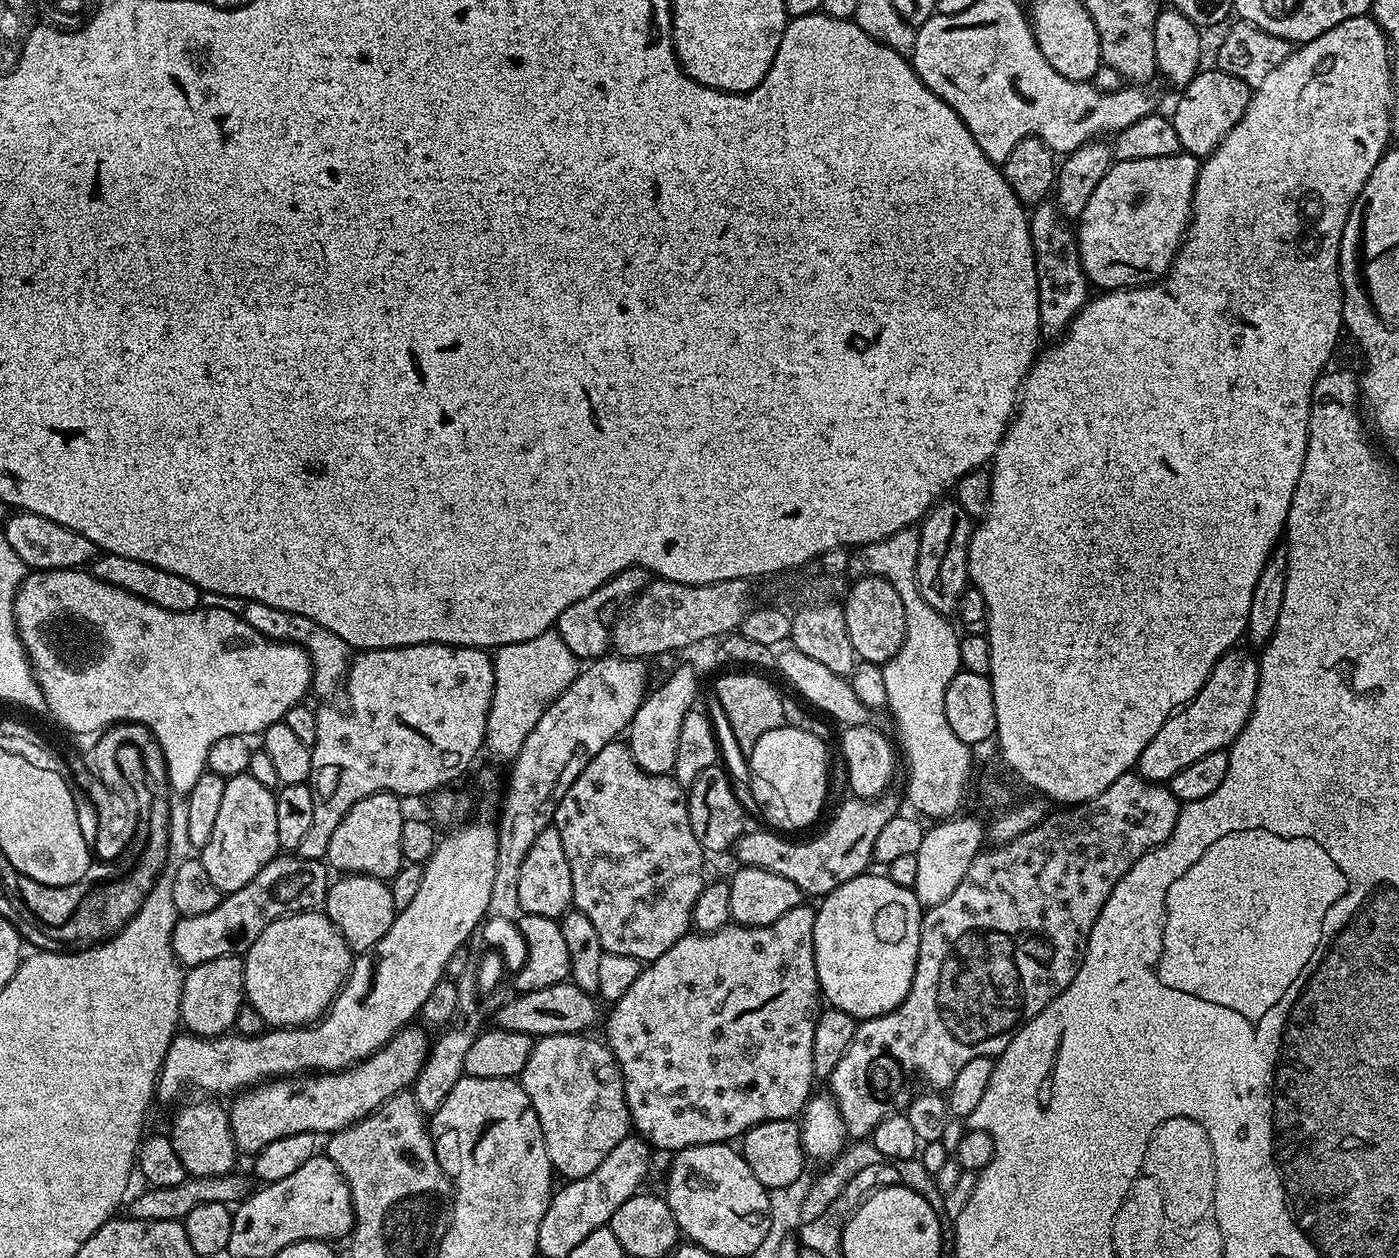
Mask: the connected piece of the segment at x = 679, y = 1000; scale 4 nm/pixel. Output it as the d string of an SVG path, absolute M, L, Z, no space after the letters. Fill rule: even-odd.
M800 903L797 908L782 914L778 922L770 926L747 928L744 924L729 922L716 932L689 934L683 936L666 954L657 960L645 963L630 990L622 994L611 1005L612 1014L608 1018L608 1049L614 1054L624 1079L624 1093L628 1103L631 1127L643 1136L653 1149L660 1148L667 1154L681 1152L684 1148L699 1144L723 1144L743 1137L744 1133L767 1120L790 1120L803 1113L805 1104L813 1095L814 1089L814 1026L822 1011L822 993L816 977L814 962L814 918L816 908Z

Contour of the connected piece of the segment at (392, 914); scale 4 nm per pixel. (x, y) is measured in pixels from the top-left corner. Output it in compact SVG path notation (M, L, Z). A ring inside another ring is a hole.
M344 874L336 879L329 883L322 911L330 918L330 922L334 922L334 926L340 931L353 953L371 953L376 943L386 934L386 930L390 930L398 911L394 906L391 887L373 876Z

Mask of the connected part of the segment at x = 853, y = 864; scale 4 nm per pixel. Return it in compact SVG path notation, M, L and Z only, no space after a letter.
M885 794L876 797L874 800L861 800L859 798L841 800L840 805L831 813L832 821L829 822L828 829L821 836L816 836L813 840L804 840L801 844L795 844L792 840L783 840L780 837L783 835L772 830L767 830L768 832L745 831L744 835L736 842L734 855L740 859L739 863L743 867L770 870L774 874L782 874L782 878L790 878L790 882L794 882L794 886L798 886L805 897L823 898L830 895L838 886L842 886L842 882L850 882L850 878L863 876L869 871L868 864L873 863L874 841L877 840L879 832L882 831L882 826L886 826L886 822L890 822L890 818L898 815L902 808L901 797L899 800L898 797L892 795Z

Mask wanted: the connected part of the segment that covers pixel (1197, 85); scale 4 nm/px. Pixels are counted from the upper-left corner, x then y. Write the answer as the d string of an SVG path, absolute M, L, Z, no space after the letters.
M1201 70L1196 77L1179 93L1176 109L1170 112L1170 119L1174 130L1178 130L1178 142L1183 151L1194 157L1203 158L1215 150L1238 126L1238 122L1246 114L1246 106L1250 102L1253 89L1248 87L1242 78L1234 78L1230 74L1219 70Z

